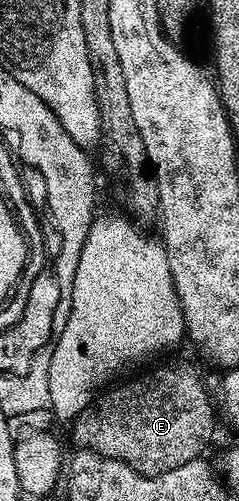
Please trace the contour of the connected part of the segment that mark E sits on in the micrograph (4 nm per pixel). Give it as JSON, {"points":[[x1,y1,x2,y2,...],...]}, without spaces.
{"points":[[170,364,167,368,156,369,154,376,130,380,119,388,114,387,107,387,101,394,95,395,92,403,73,420,74,440,79,449,98,452,102,456,124,462,141,476,159,476,203,455,202,451,209,446,214,436,216,408,210,405,206,384,192,365]]}

